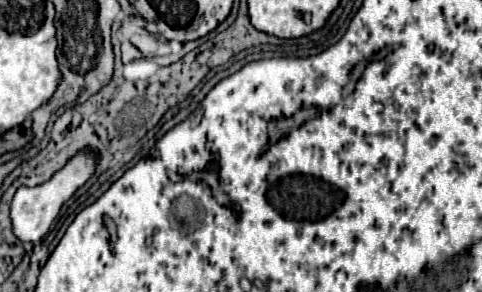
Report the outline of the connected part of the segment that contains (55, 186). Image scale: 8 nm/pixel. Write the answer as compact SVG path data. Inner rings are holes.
M82 148L78 150L70 160L68 164L58 170L48 182L40 184L40 186L34 186L34 188L28 188L28 186L22 186L16 190L14 194L14 200L12 200L12 226L14 226L14 234L24 240L24 242L36 242L40 240L48 230L50 230L50 224L54 222L54 218L58 216L62 204L80 188L86 184L86 180L94 174L96 170L96 164L98 164L98 152L92 150L92 148Z

